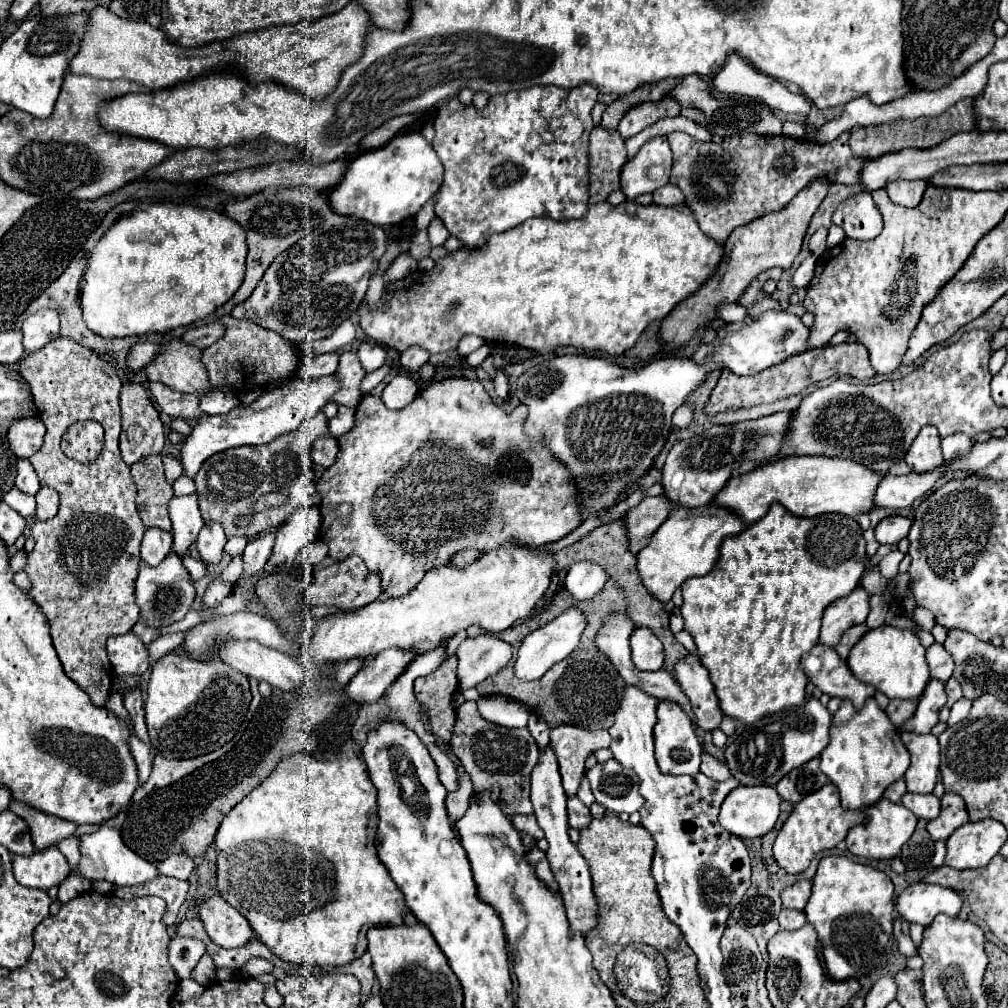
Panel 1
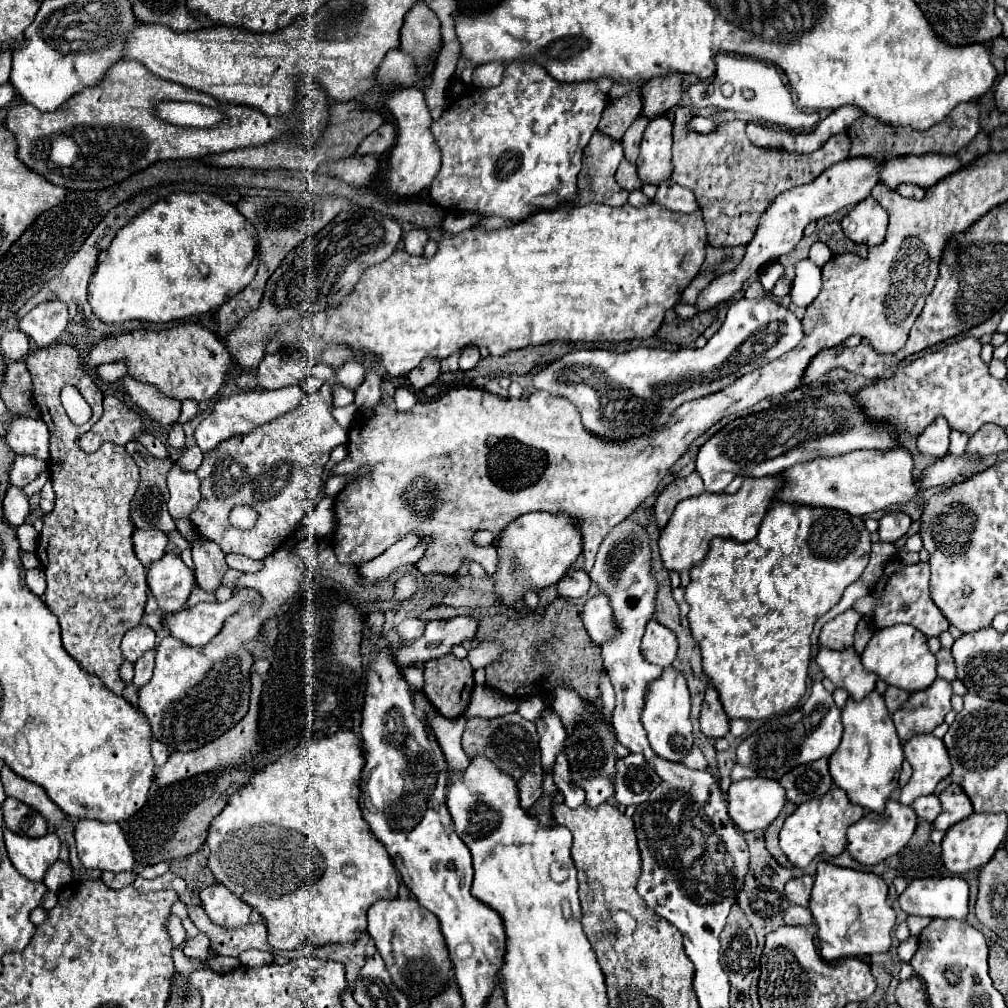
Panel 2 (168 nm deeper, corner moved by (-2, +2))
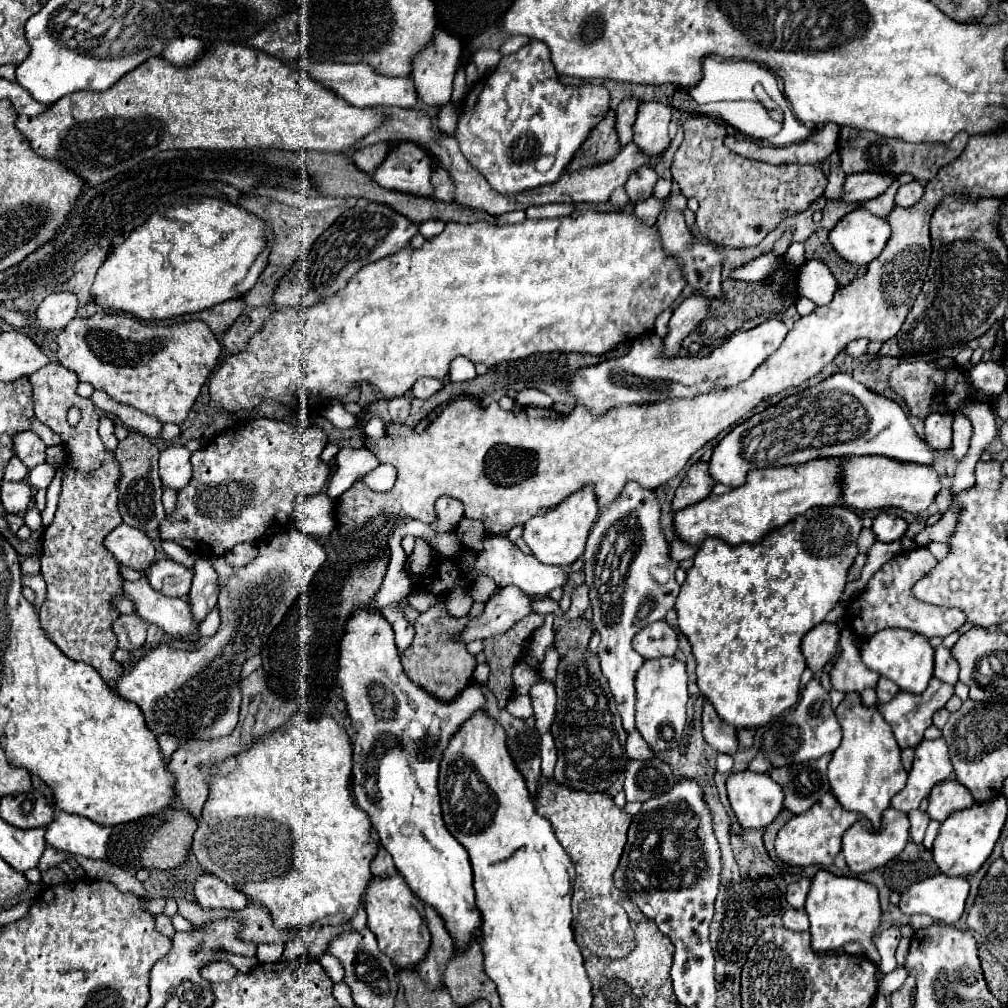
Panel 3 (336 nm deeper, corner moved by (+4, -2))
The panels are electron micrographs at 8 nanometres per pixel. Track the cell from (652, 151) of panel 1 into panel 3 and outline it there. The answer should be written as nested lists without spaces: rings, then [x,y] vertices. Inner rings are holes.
[[[640,101],[638,117],[634,123],[634,143],[646,153],[656,155],[670,145],[668,123],[670,123],[670,107],[658,101]]]

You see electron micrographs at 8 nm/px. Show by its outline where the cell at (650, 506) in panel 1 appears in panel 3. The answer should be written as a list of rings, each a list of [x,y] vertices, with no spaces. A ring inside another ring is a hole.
[[[704,461],[694,463],[688,469],[688,475],[684,477],[682,485],[676,489],[672,509],[680,511],[688,505],[694,505],[694,503],[706,499],[710,495],[712,487],[714,487],[714,479],[712,479],[712,475],[708,475],[708,463],[704,463]]]

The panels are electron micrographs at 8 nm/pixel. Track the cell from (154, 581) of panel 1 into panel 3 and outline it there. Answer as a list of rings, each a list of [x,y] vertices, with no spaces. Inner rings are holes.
[[[160,559],[150,565],[148,581],[168,597],[186,597],[192,585],[192,571],[172,559]]]

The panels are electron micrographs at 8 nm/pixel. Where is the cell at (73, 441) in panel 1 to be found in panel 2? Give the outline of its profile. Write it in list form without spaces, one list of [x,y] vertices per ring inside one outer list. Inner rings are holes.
[[[108,395],[103,408],[101,419],[90,429],[90,433],[78,439],[78,445],[82,445],[86,453],[96,451],[105,441],[126,445],[128,441],[138,441],[140,435],[148,433],[144,417],[116,395]]]

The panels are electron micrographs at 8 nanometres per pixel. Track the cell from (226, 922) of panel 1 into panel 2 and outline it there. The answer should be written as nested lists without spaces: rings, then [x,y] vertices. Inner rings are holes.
[[[210,885],[200,893],[202,907],[212,919],[212,923],[228,927],[228,929],[238,929],[248,925],[252,907],[246,905],[242,899],[238,899],[234,893],[230,893],[224,885]]]

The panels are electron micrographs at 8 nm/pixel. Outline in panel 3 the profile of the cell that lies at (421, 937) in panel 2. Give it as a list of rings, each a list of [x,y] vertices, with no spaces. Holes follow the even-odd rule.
[[[374,877],[364,893],[364,907],[368,913],[368,927],[376,935],[380,951],[398,967],[416,967],[430,947],[430,931],[424,917],[424,905],[406,885],[404,877]]]

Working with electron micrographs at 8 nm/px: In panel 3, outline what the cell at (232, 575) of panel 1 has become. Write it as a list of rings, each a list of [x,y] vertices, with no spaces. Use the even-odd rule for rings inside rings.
[[[212,609],[210,615],[200,623],[200,635],[202,637],[212,637],[216,631],[218,631],[218,625],[220,625],[220,615],[218,615],[218,609]]]

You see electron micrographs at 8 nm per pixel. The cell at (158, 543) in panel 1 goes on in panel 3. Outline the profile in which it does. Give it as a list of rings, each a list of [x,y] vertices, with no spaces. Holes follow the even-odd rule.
[[[120,523],[108,537],[104,539],[104,547],[116,557],[120,565],[128,565],[136,571],[144,571],[154,561],[152,541],[144,531],[136,531],[126,523]]]

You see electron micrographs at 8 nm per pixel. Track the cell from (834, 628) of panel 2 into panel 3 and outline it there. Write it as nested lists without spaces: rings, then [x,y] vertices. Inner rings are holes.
[[[820,623],[818,627],[810,629],[802,639],[802,653],[806,665],[814,673],[822,673],[824,665],[834,657],[836,643],[838,643],[838,629],[834,623]]]

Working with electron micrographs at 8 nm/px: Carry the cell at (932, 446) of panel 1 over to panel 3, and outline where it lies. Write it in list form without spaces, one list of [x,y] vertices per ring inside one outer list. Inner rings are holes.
[[[928,415],[924,421],[924,441],[932,449],[948,449],[952,447],[952,419],[954,415]]]

